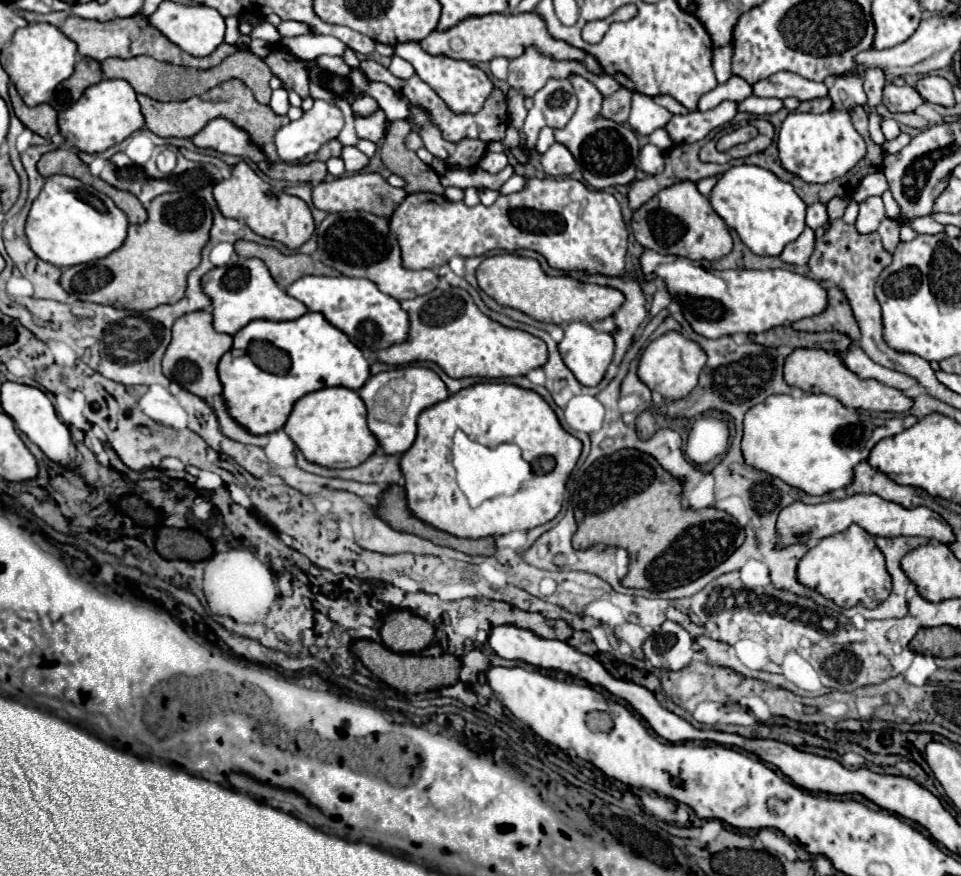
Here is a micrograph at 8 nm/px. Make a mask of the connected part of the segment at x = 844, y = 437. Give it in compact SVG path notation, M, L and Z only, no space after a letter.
M772 395L772 397L768 397L766 401L762 401L760 405L754 405L754 407L746 413L746 417L744 417L742 453L744 453L744 459L746 459L748 465L752 465L752 467L756 467L756 469L760 469L760 471L766 471L766 473L770 473L770 475L774 475L774 477L782 479L784 483L788 483L788 485L792 485L792 487L796 487L796 489L800 489L800 491L806 491L808 495L826 495L826 493L830 493L830 491L834 491L834 489L846 489L846 487L854 481L854 467L856 467L858 463L866 461L870 447L872 447L874 443L878 443L878 439L882 439L882 437L874 437L874 439L872 439L876 427L886 427L886 425L888 425L888 435L896 435L896 433L908 429L914 421L916 421L916 419L914 419L912 415L908 415L908 419L906 419L906 417L902 417L902 419L880 419L880 417L860 415L856 409L844 407L836 397L830 397L830 395L802 395L802 397L798 397L798 399L792 397L792 395Z

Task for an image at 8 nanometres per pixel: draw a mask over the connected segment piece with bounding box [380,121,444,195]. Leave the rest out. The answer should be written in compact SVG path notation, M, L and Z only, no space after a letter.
M392 121L386 129L380 157L392 173L398 173L406 179L406 193L430 191L442 195L444 187L438 173L430 165L420 161L418 155L404 145L404 137L410 133L410 129L412 127L408 121Z

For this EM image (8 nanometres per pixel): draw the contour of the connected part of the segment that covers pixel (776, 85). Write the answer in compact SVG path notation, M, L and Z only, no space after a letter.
M790 71L774 73L772 77L766 77L764 81L754 83L752 89L756 97L778 97L778 99L796 97L798 101L812 101L812 99L828 97L826 83L810 81Z

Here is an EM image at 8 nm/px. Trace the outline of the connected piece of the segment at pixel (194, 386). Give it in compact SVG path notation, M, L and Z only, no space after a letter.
M194 311L176 321L172 327L172 343L166 349L166 355L162 359L162 371L164 375L178 383L180 387L188 389L190 393L206 399L212 395L222 393L222 383L218 379L218 361L224 353L232 349L232 335L218 333L212 325L212 313L210 311Z

